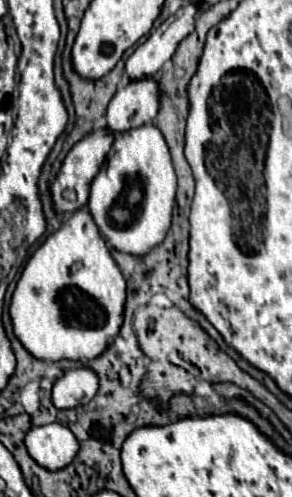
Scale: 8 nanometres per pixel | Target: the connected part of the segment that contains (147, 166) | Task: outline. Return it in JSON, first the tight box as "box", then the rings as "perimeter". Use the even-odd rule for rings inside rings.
{"box":[86,125,176,255],"perimeter":[[[142,125],[118,133],[104,165],[90,183],[86,211],[94,215],[98,231],[108,237],[108,245],[128,255],[146,255],[162,243],[172,223],[176,197],[176,175],[168,145],[154,125]]]}

